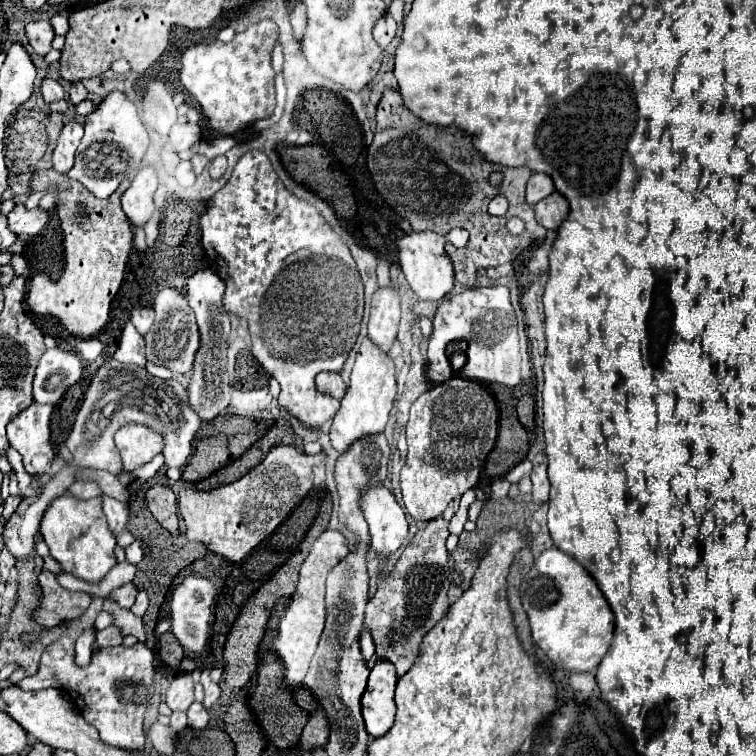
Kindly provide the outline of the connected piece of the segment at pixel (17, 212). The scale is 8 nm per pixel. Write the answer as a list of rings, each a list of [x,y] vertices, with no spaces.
[[[16,204],[14,210],[8,214],[8,228],[14,234],[36,236],[46,226],[48,220],[50,220],[48,210],[42,210],[42,208],[28,210],[24,204]]]

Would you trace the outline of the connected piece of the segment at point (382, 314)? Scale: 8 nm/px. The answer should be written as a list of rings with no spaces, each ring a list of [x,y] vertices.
[[[380,288],[372,298],[368,338],[382,350],[388,352],[396,342],[400,330],[400,300],[394,288]]]

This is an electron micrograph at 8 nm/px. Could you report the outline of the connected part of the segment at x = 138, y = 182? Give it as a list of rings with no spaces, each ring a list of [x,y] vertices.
[[[144,166],[134,176],[130,188],[122,196],[122,210],[134,226],[144,226],[144,222],[154,212],[154,192],[158,188],[158,176],[152,166]]]

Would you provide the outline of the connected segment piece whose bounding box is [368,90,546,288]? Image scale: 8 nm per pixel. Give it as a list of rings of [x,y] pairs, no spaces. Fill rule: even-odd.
[[[398,90],[384,92],[378,104],[376,122],[376,136],[368,148],[368,170],[386,204],[398,216],[406,218],[414,232],[432,230],[442,236],[446,236],[452,228],[466,228],[470,232],[466,248],[458,250],[450,242],[446,244],[446,252],[454,262],[456,282],[466,288],[474,288],[480,268],[512,262],[514,256],[526,250],[534,240],[546,236],[546,228],[534,220],[534,210],[524,200],[524,188],[532,174],[530,168],[508,168],[486,162],[482,154],[474,150],[470,136],[464,130],[426,124],[404,106]],[[494,170],[504,174],[504,182],[498,190],[488,184],[488,176]],[[496,194],[506,196],[510,202],[506,216],[492,216],[488,212],[488,204]],[[512,216],[526,222],[524,234],[514,236],[506,230],[506,220]]]

